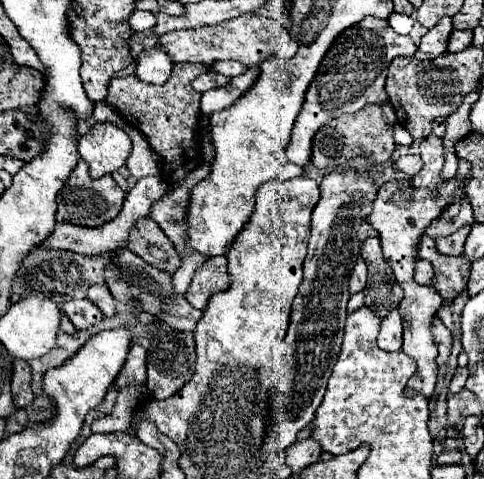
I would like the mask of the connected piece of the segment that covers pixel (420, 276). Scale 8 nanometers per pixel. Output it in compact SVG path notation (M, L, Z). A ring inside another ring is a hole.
M419 261L417 263L417 269L415 269L415 281L417 283L427 283L431 285L431 279L433 279L433 265L429 261Z

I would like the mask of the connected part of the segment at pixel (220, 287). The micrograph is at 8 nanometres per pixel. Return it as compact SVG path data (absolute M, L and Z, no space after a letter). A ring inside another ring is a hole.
M217 255L215 259L207 259L195 271L191 287L187 289L185 297L193 307L203 309L209 303L211 295L225 291L225 287L229 285L231 285L231 277L227 273L227 259L225 255Z

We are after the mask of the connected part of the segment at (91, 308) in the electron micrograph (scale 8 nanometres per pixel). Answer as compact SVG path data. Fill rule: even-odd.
M73 299L63 303L63 313L77 329L89 329L103 319L103 313L89 299Z

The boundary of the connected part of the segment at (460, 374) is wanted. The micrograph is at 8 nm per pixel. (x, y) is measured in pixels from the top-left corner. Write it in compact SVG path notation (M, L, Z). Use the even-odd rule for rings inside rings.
M457 367L455 375L453 375L453 379L451 379L449 391L451 391L451 393L459 393L459 391L463 389L465 381L467 381L467 369L461 369L461 367Z

